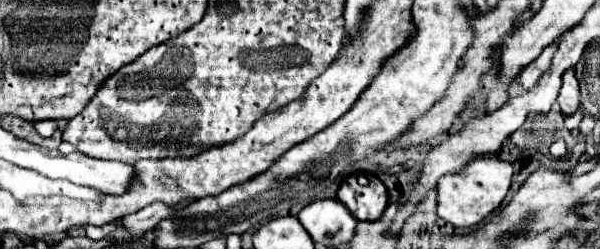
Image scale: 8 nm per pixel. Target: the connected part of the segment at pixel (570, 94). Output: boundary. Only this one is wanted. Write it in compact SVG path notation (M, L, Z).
M572 69L564 73L564 83L558 95L558 107L562 115L574 115L580 107L580 89L578 89L578 79Z

